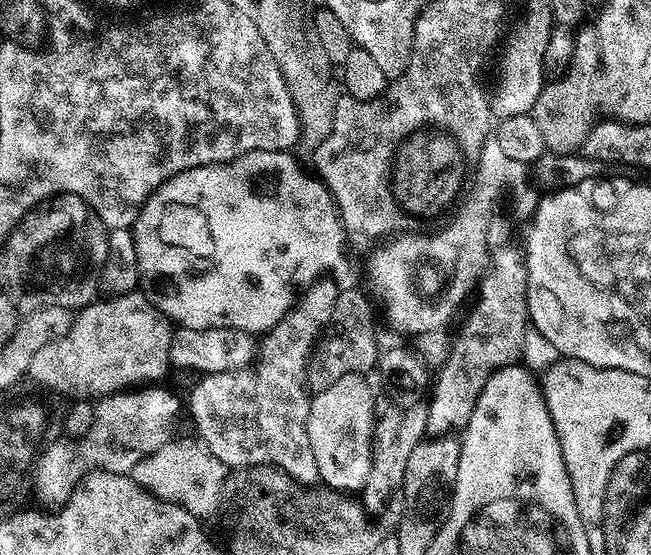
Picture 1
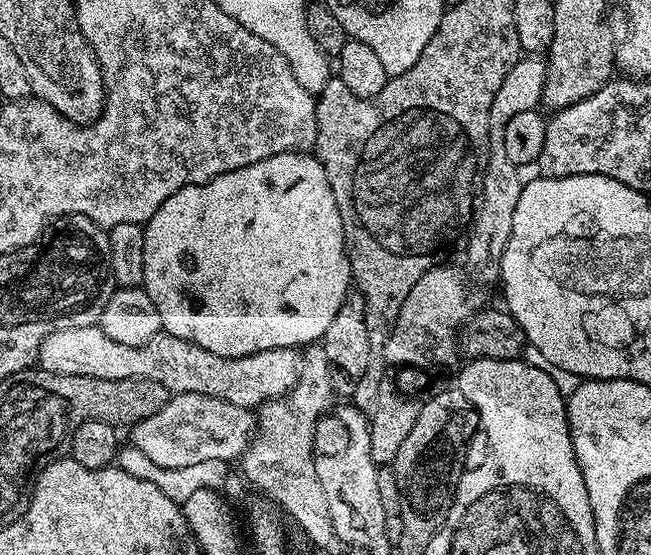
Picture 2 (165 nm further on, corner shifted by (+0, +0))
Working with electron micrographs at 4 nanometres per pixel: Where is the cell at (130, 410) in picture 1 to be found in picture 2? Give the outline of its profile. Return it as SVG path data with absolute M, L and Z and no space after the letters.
M175 393L158 414L150 414L150 418L142 418L142 422L131 425L131 447L142 450L150 462L158 462L158 466L177 468L178 466L194 466L194 462L210 462L223 460L225 462L239 461L248 442L254 435L254 416L251 411L234 406L230 402L222 402L222 398L210 398L206 394Z

